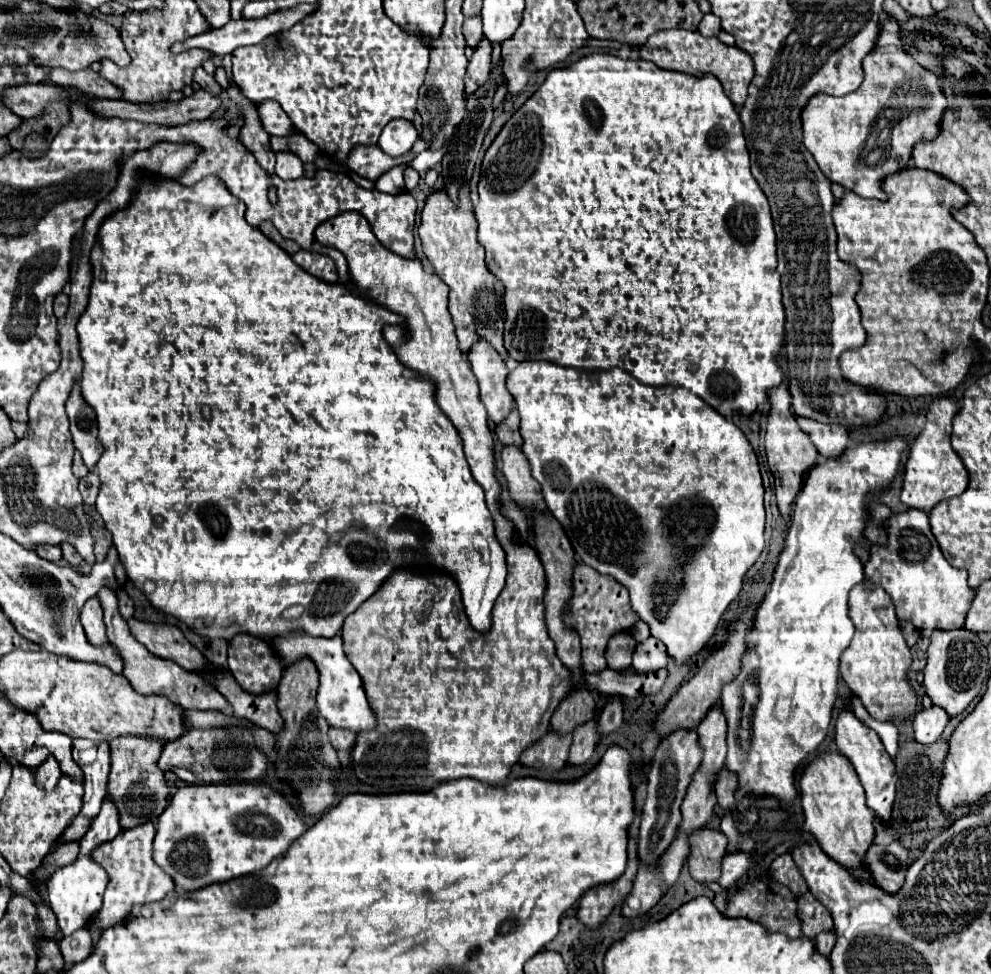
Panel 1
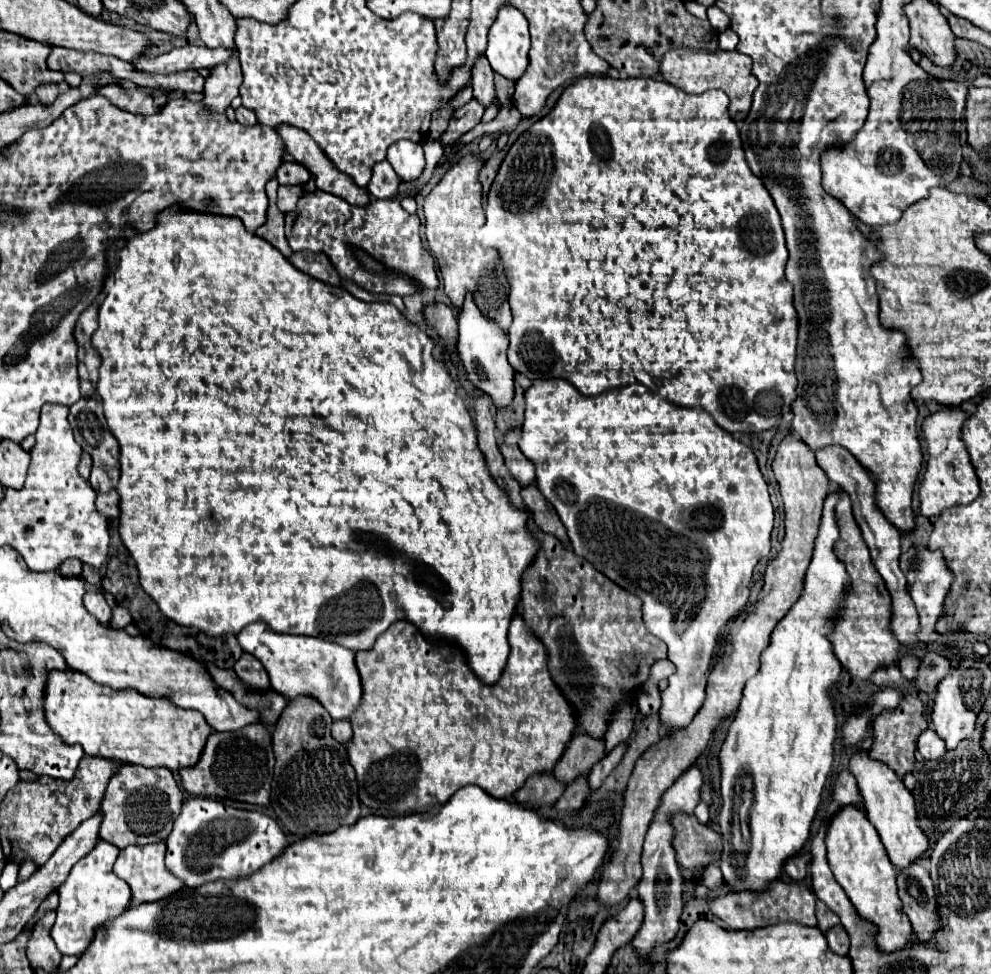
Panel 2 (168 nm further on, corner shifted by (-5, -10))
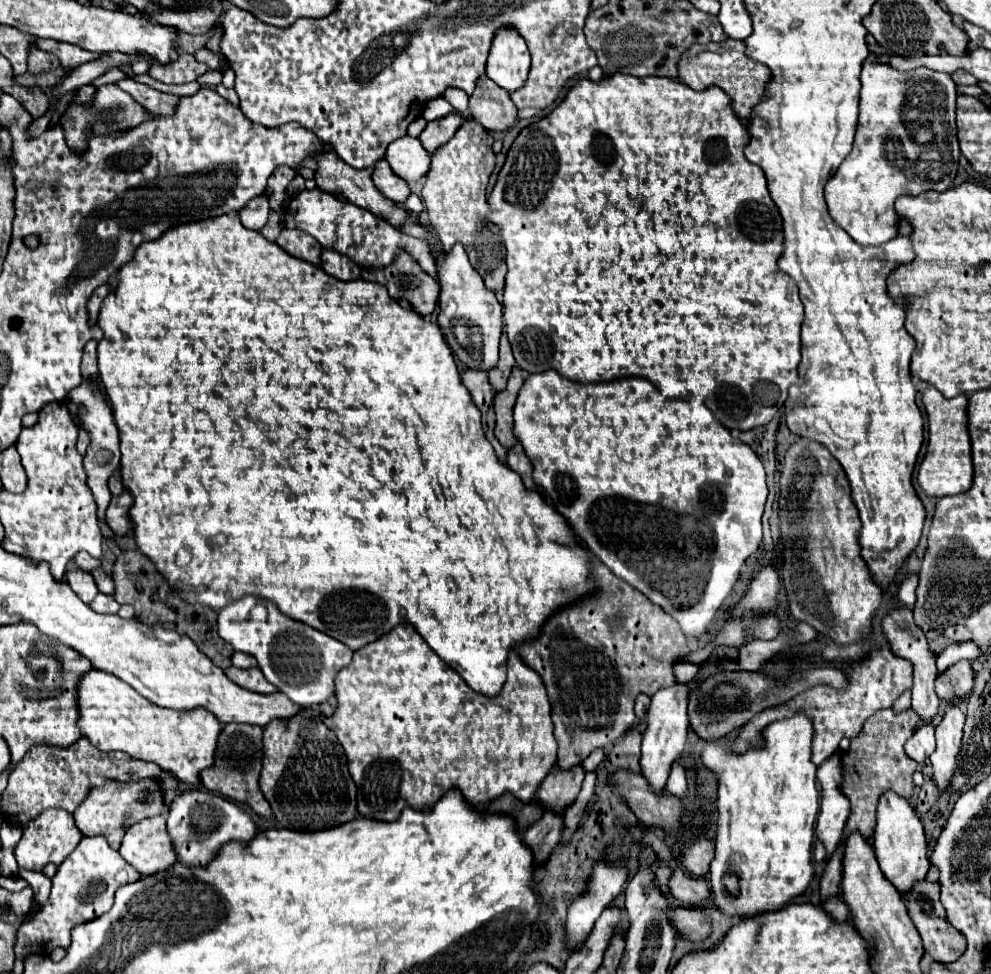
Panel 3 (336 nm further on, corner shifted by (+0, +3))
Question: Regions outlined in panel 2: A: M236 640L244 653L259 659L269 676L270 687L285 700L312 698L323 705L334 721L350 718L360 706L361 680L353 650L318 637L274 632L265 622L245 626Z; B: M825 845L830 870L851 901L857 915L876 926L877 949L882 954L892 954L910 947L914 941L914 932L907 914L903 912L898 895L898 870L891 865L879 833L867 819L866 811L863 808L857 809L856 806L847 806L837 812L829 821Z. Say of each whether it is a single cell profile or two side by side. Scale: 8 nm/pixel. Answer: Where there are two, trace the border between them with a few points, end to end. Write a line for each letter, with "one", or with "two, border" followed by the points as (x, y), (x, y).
A: one
B: one

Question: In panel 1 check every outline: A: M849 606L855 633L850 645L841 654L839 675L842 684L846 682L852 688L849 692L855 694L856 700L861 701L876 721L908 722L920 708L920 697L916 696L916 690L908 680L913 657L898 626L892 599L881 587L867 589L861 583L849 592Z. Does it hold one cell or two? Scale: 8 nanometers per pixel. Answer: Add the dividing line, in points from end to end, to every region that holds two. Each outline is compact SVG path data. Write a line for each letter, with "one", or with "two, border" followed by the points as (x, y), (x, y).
A: one

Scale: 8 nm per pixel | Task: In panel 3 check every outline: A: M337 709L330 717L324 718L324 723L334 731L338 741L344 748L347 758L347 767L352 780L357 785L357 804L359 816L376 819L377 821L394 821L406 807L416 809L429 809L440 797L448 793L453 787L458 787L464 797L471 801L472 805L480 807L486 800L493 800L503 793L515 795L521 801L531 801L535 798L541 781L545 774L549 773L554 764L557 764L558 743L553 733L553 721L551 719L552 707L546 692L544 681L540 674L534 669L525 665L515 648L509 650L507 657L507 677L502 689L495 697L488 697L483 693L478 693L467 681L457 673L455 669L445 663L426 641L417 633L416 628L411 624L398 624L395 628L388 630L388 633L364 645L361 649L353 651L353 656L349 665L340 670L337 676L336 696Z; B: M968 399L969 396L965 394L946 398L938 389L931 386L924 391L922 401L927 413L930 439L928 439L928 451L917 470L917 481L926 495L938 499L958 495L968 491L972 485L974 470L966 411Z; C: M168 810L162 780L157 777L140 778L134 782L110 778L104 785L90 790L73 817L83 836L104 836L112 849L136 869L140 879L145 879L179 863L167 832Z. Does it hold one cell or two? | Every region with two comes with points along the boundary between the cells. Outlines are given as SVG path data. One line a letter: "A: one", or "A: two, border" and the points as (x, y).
A: one
B: one
C: two, border (165, 813), (146, 817), (131, 824), (124, 831), (117, 850)

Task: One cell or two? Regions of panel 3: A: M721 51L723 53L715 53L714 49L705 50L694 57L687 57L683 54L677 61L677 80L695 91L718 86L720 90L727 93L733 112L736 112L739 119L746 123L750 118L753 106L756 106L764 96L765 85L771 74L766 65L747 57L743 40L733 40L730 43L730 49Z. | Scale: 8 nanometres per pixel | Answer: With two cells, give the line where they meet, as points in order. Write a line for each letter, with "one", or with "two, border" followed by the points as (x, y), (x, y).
A: one

